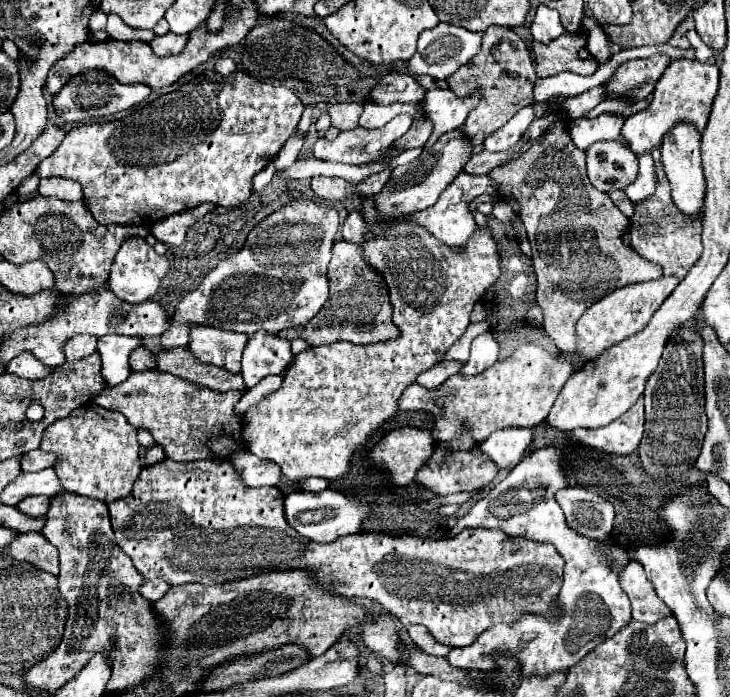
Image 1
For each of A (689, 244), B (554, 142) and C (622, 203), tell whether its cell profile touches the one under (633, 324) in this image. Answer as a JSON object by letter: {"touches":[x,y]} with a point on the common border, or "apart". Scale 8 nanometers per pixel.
{"A":{"touches":[673,275]},"B":{"touches":[603,297]},"C":"apart"}

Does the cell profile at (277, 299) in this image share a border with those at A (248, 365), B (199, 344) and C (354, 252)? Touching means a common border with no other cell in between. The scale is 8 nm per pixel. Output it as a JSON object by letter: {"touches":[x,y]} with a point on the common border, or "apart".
{"A":{"touches":[263,331]},"B":{"touches":[213,327]},"C":{"touches":[325,300]}}

